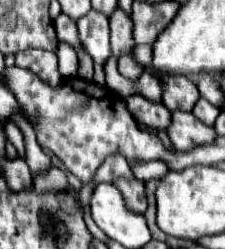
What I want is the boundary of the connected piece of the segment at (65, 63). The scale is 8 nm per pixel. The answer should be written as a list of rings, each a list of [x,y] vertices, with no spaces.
[[[57,42],[57,58],[59,58],[59,72],[63,78],[77,74],[79,56],[67,42]]]

